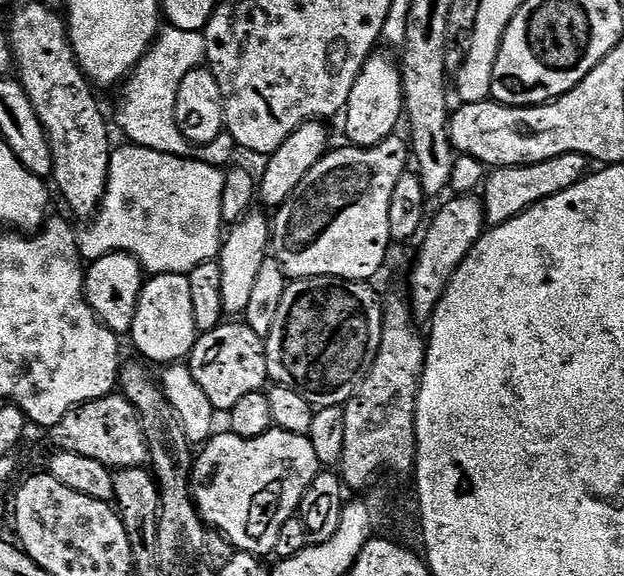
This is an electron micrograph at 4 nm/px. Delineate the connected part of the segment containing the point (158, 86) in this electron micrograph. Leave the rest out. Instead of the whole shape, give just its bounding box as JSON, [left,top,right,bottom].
[117,27,206,156]

